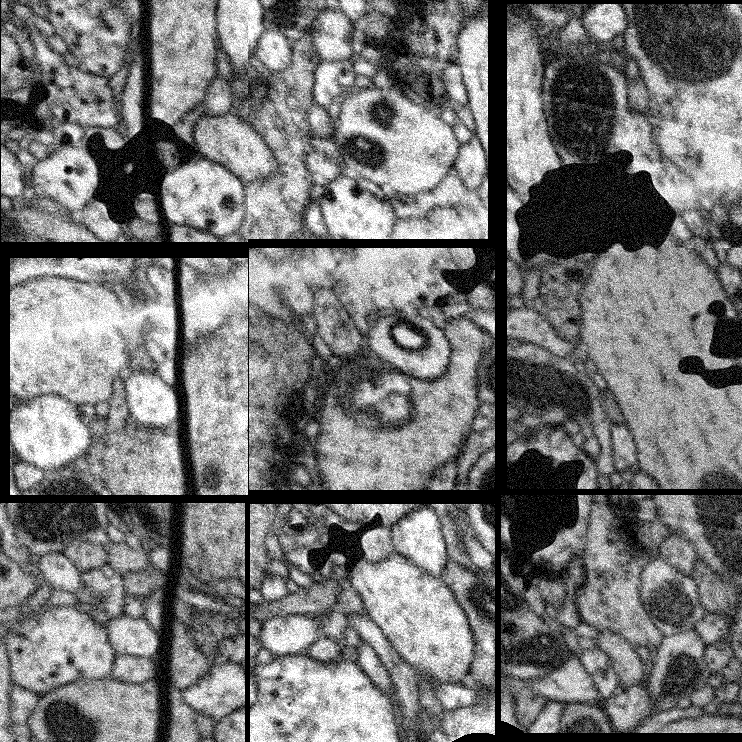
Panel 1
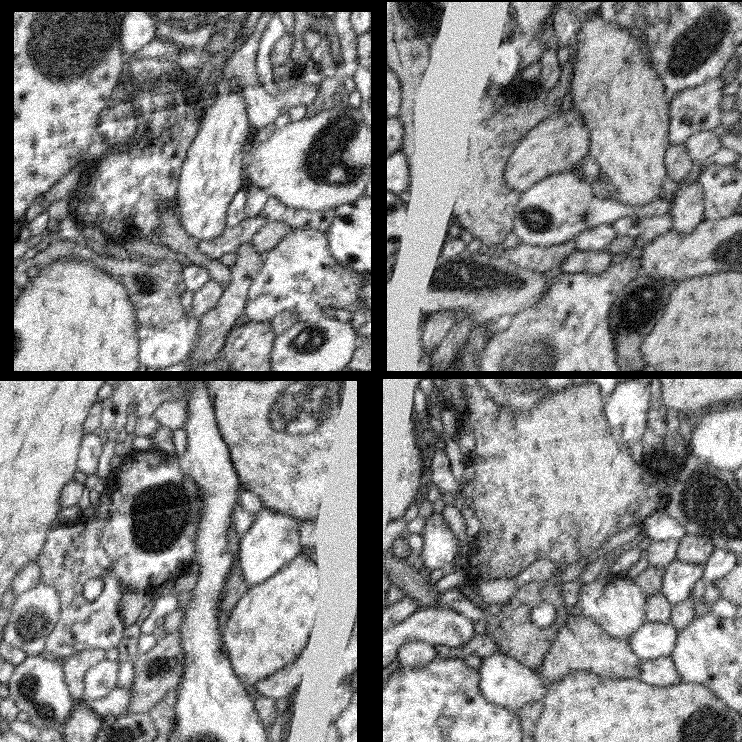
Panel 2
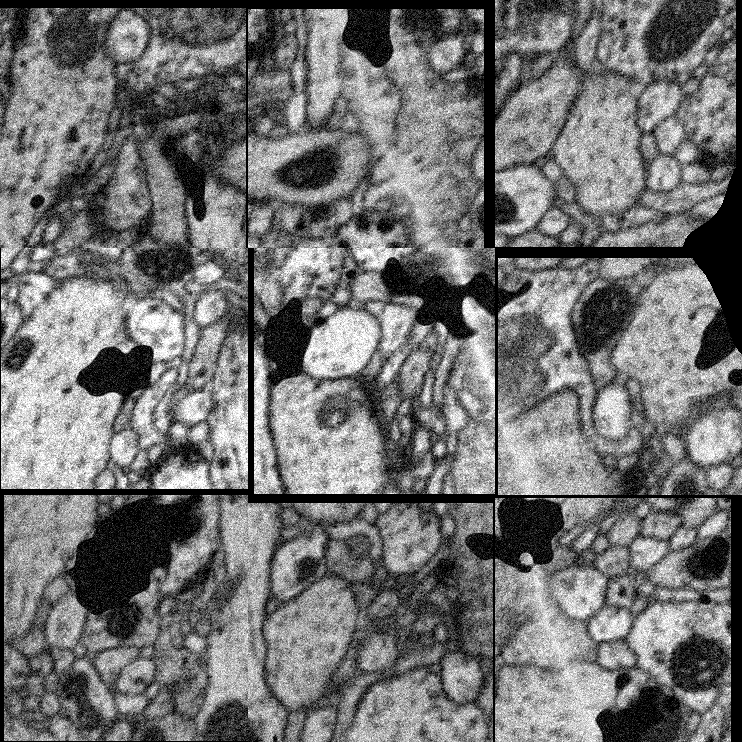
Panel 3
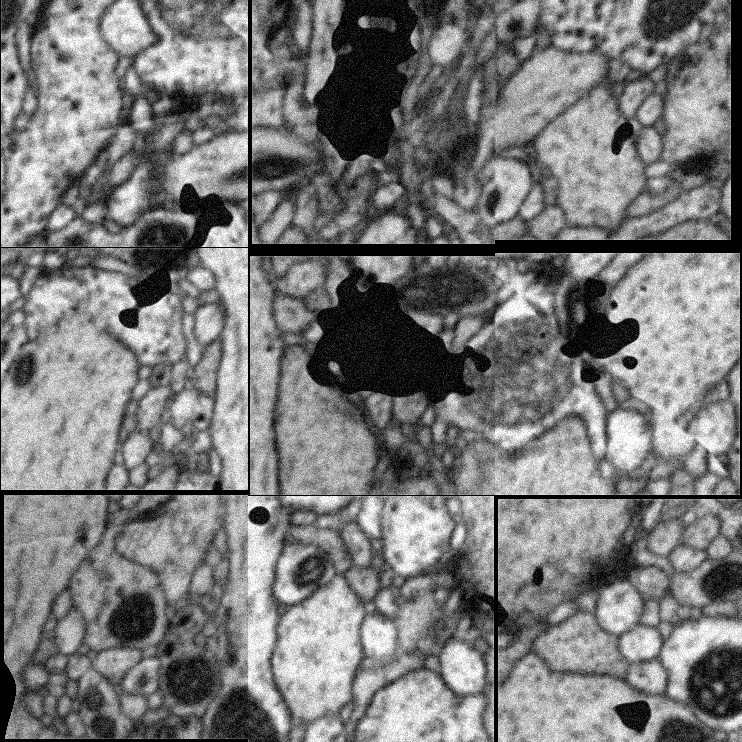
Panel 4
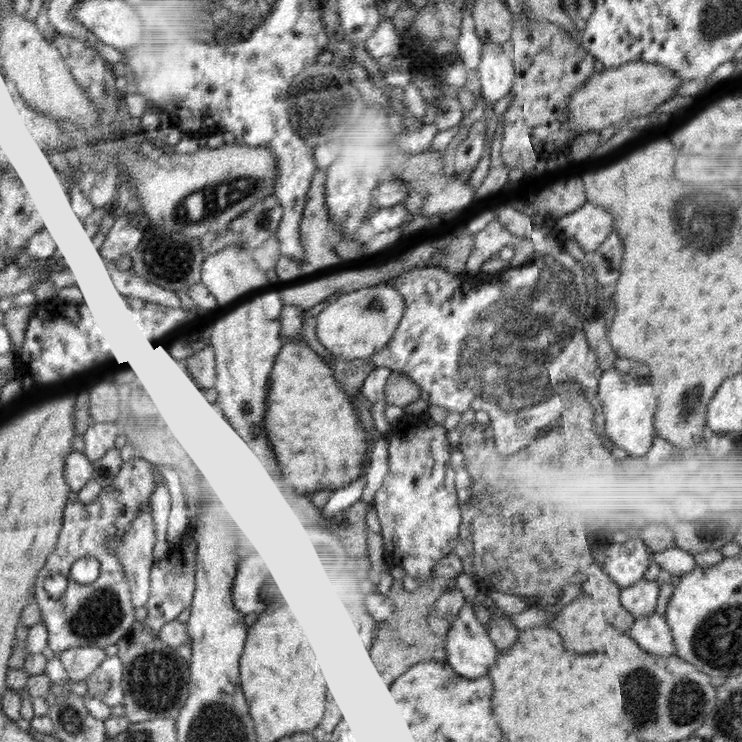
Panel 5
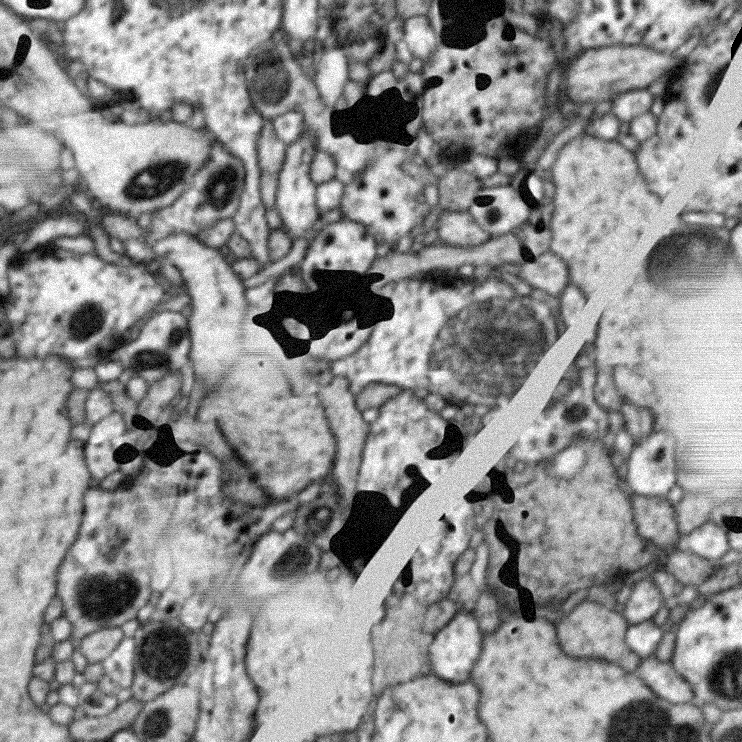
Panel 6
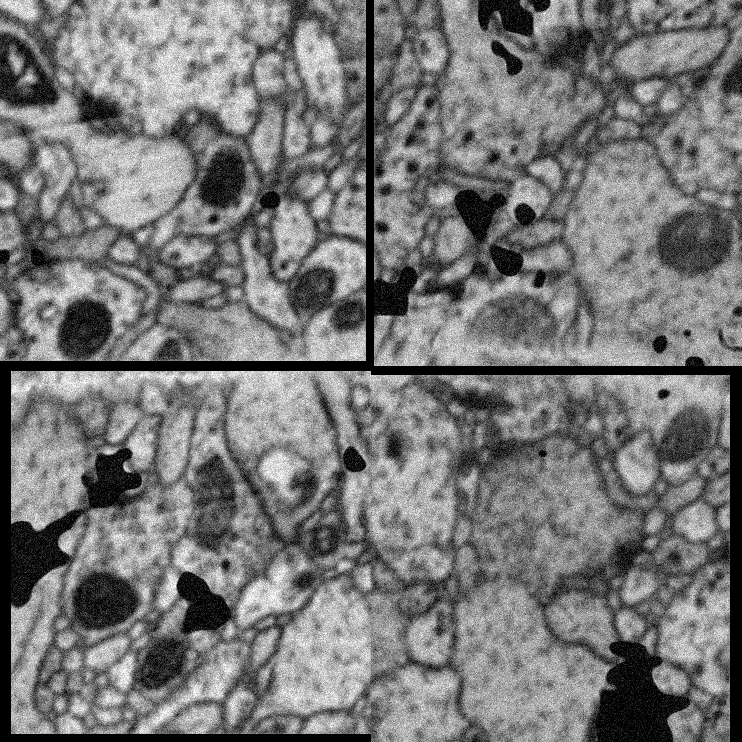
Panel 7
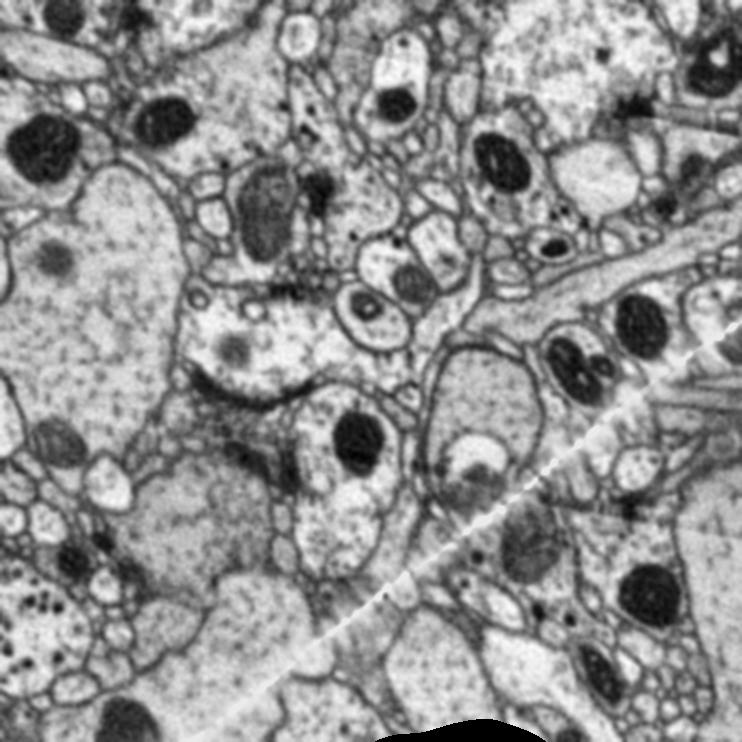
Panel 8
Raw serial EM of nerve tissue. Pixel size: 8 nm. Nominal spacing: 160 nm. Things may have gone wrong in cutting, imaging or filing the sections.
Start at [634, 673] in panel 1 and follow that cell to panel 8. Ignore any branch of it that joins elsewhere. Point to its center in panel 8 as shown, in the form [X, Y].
[644, 650]

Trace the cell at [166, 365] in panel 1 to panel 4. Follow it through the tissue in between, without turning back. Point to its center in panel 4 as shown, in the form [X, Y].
[521, 372]

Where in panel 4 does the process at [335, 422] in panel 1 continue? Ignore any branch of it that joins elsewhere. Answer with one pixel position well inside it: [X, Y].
[328, 456]

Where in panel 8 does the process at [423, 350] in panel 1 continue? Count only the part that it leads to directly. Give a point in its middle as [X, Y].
[375, 323]

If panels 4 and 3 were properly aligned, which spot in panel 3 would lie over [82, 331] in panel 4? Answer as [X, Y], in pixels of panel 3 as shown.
[73, 328]

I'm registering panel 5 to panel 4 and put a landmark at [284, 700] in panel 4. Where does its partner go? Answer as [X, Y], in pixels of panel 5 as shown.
[257, 707]

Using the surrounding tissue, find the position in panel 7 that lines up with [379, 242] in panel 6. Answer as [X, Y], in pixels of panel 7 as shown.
[386, 254]

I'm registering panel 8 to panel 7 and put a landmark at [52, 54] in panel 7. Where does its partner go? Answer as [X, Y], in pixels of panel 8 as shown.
[674, 48]

